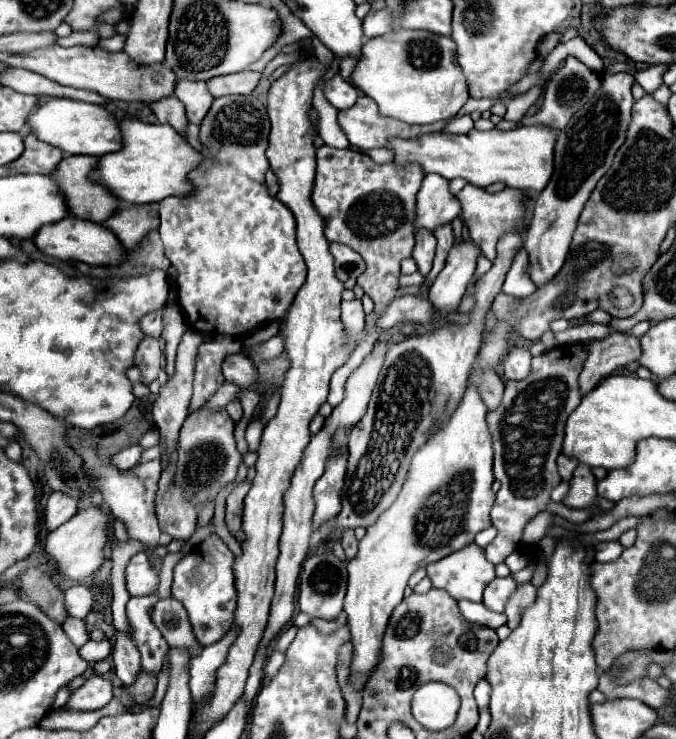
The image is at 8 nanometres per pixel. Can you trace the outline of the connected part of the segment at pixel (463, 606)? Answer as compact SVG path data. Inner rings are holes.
M459 601L459 609L461 609L461 615L465 619L469 619L471 623L477 623L477 625L485 625L485 627L497 629L497 627L501 627L501 625L507 623L505 613L493 613L483 603Z

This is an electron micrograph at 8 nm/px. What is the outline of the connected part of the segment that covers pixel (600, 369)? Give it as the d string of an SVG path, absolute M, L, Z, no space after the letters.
M611 333L603 339L589 343L589 355L583 363L579 375L581 393L589 393L599 379L611 375L615 369L621 369L641 357L639 337L627 333Z

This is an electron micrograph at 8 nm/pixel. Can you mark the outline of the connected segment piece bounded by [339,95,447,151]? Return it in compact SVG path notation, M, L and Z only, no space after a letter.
M361 95L351 109L339 111L339 125L353 147L367 151L373 147L385 147L389 137L411 139L421 133L441 131L447 127L447 121L417 127L417 125L401 123L397 119L381 117L381 113L377 111L377 103L373 103L373 99L365 97L365 95Z

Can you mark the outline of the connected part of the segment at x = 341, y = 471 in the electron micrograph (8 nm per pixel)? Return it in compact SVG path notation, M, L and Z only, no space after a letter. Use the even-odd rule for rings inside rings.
M337 453L329 457L329 463L325 465L325 473L315 485L313 497L315 497L315 515L313 515L313 529L317 529L323 521L333 519L341 511L341 489L343 489L343 477L347 469L347 455Z

